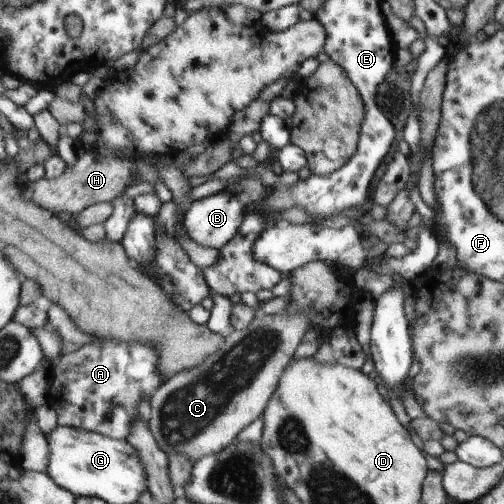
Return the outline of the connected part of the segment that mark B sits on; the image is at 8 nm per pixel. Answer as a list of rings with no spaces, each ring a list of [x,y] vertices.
[[[230,191],[218,192],[193,201],[184,214],[184,228],[187,234],[201,248],[222,249],[235,238],[247,214],[248,204],[241,202],[239,196]]]

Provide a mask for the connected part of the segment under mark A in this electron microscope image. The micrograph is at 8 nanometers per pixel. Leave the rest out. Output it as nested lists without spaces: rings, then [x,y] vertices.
[[[91,337],[92,344],[83,348],[68,349],[54,363],[51,405],[57,409],[58,424],[64,427],[75,427],[92,433],[125,441],[130,435],[134,420],[138,419],[137,404],[141,394],[149,398],[167,382],[158,368],[158,353],[150,345],[139,343],[118,343],[104,337]]]

